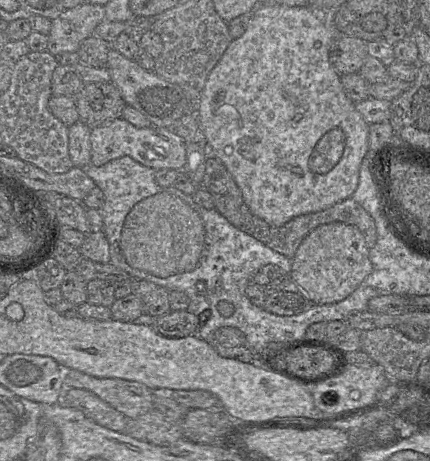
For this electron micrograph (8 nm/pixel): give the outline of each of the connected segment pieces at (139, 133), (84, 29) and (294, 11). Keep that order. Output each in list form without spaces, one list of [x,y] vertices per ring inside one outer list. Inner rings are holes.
[[[122,117],[108,124],[91,130],[91,161],[92,166],[102,166],[111,160],[129,156],[153,170],[163,168],[183,171],[187,160],[187,143],[183,138],[169,131],[168,128],[150,126],[137,128]]]
[[[82,3],[63,11],[51,21],[47,51],[54,56],[64,52],[77,52],[82,41],[92,36],[95,28],[104,20],[105,8],[99,4]]]
[[[259,4],[252,11],[244,34],[231,41],[218,63],[209,73],[197,103],[197,117],[205,134],[209,153],[218,157],[226,166],[251,212],[273,227],[280,227],[294,217],[320,212],[351,198],[358,186],[362,160],[369,151],[370,125],[356,110],[355,103],[345,94],[340,80],[341,75],[335,71],[329,61],[329,49],[336,38],[336,32],[330,22],[323,21],[324,12],[325,10],[321,8]]]

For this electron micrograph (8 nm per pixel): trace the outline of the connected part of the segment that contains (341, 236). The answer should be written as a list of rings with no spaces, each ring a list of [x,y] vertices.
[[[342,222],[323,224],[312,230],[292,258],[291,280],[316,305],[339,302],[352,294],[372,272],[369,248],[353,225]]]

